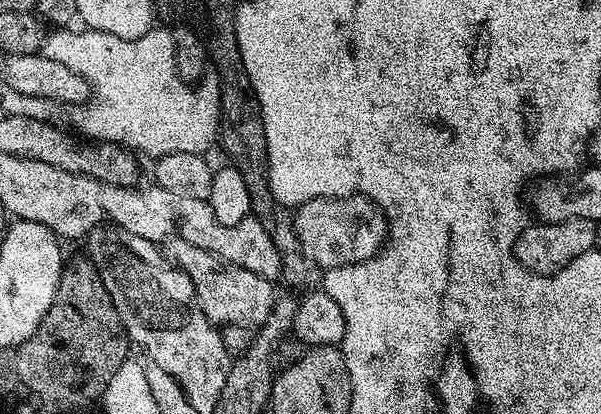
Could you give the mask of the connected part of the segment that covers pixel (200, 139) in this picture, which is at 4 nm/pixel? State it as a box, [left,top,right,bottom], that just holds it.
[45,26,221,158]

